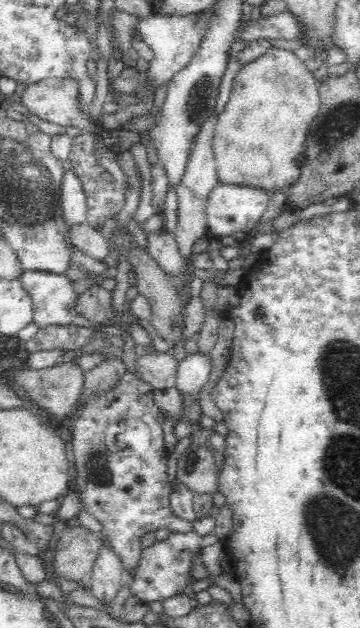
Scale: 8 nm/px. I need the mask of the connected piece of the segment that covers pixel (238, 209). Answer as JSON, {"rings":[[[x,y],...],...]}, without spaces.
{"rings":[[[219,184],[208,200],[207,229],[224,236],[248,233],[266,211],[269,197],[252,188],[226,187]]]}

